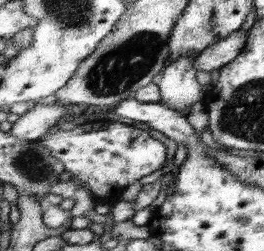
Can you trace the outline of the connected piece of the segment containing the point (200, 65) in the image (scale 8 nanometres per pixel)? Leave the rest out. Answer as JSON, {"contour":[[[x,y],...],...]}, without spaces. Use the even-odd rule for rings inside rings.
{"contour":[[[234,31],[221,42],[213,44],[203,50],[196,57],[196,68],[199,71],[213,71],[221,69],[225,64],[233,61],[241,53],[247,41],[248,31]]]}

